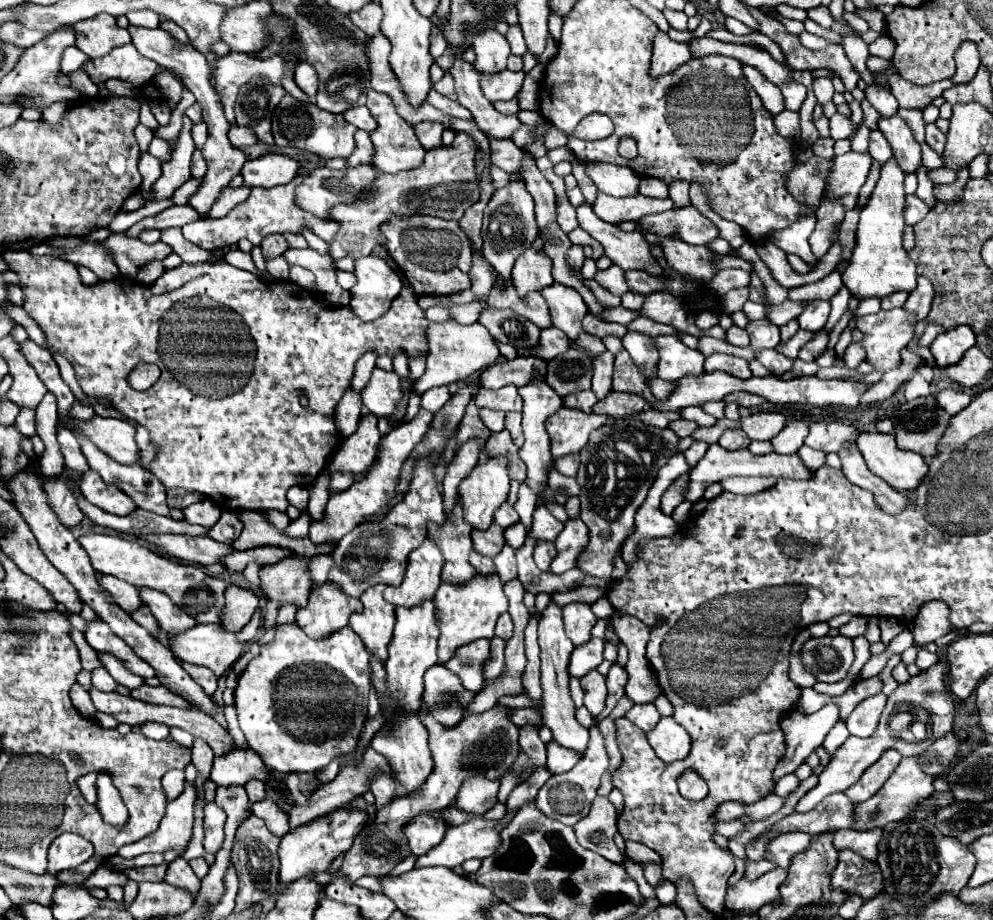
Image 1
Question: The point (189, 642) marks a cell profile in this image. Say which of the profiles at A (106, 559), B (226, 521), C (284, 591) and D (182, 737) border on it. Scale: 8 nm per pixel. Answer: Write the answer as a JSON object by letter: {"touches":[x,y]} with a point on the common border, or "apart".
{"A":{"touches":[208,623]},"B":"apart","C":"apart","D":"apart"}

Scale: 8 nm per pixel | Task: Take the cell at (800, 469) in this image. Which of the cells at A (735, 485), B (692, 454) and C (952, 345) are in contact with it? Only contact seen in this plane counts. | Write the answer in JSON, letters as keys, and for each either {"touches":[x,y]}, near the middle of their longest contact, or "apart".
{"A":{"touches":[749,476]},"B":{"touches":[701,457]},"C":"apart"}

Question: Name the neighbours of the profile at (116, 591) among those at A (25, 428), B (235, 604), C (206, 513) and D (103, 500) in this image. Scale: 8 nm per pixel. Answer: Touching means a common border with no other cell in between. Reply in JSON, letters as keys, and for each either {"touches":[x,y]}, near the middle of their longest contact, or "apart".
{"A":"apart","B":"apart","C":"apart","D":"apart"}

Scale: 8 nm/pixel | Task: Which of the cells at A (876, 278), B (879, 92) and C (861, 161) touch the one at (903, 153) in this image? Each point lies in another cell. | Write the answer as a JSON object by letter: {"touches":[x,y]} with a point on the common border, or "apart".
{"A":{"touches":[899,165]},"B":{"touches":[888,116]},"C":"apart"}

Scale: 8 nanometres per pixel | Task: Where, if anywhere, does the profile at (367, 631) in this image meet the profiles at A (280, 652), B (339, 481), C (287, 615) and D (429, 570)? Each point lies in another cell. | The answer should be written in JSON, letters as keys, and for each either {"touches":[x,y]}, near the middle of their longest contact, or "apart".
{"A":{"touches":[360,639]},"B":"apart","C":"apart","D":{"touches":[387,601]}}

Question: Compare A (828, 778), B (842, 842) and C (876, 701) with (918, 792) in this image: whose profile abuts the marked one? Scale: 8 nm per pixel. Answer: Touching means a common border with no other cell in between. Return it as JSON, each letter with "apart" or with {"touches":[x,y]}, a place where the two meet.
{"A":{"touches":[912,755]},"B":{"touches":[865,830]},"C":"apart"}

